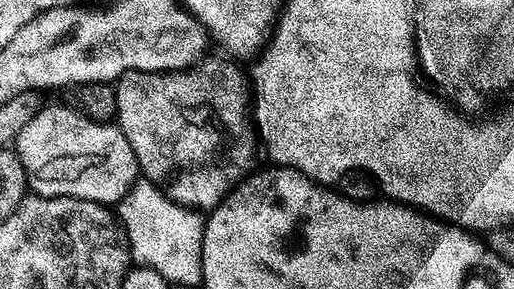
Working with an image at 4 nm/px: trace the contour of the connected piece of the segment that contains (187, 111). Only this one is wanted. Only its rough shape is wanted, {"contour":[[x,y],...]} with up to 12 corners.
{"contour":[[236,64],[115,82],[142,177],[211,211],[253,172]]}

